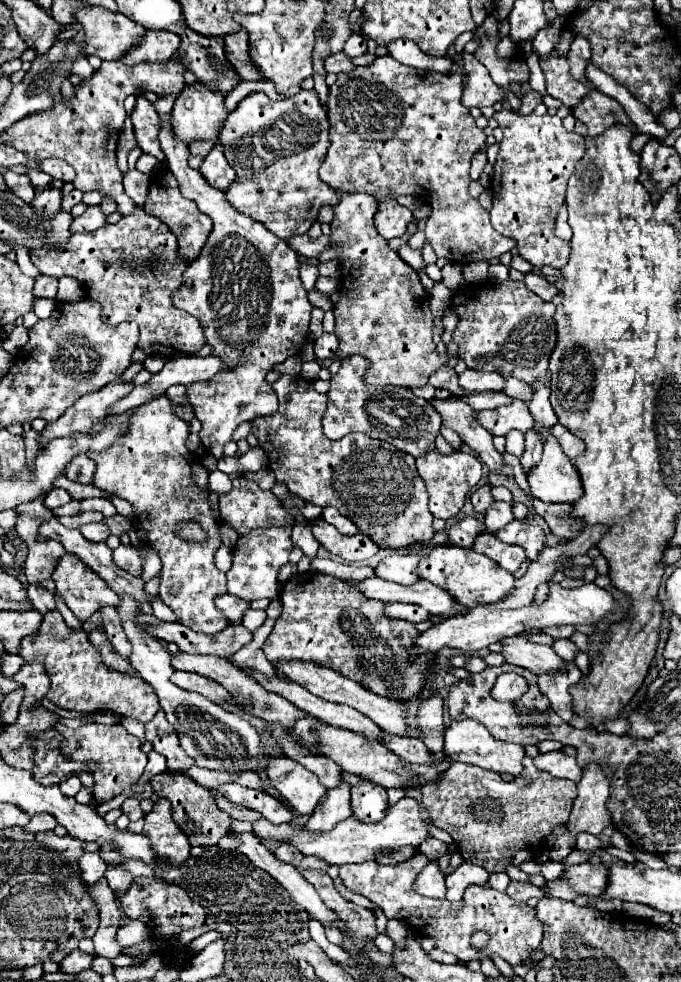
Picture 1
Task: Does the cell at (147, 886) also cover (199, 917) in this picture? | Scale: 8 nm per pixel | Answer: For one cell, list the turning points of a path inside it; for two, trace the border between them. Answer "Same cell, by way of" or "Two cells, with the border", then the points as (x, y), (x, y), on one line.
Same cell, by way of (169, 911), (184, 903), (194, 911)

